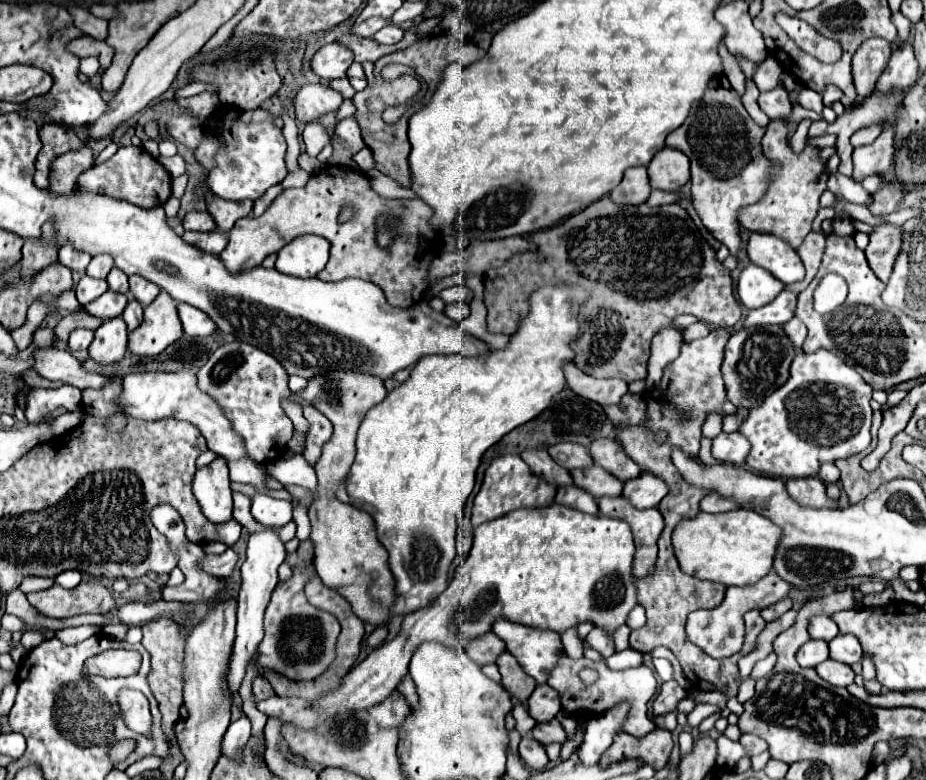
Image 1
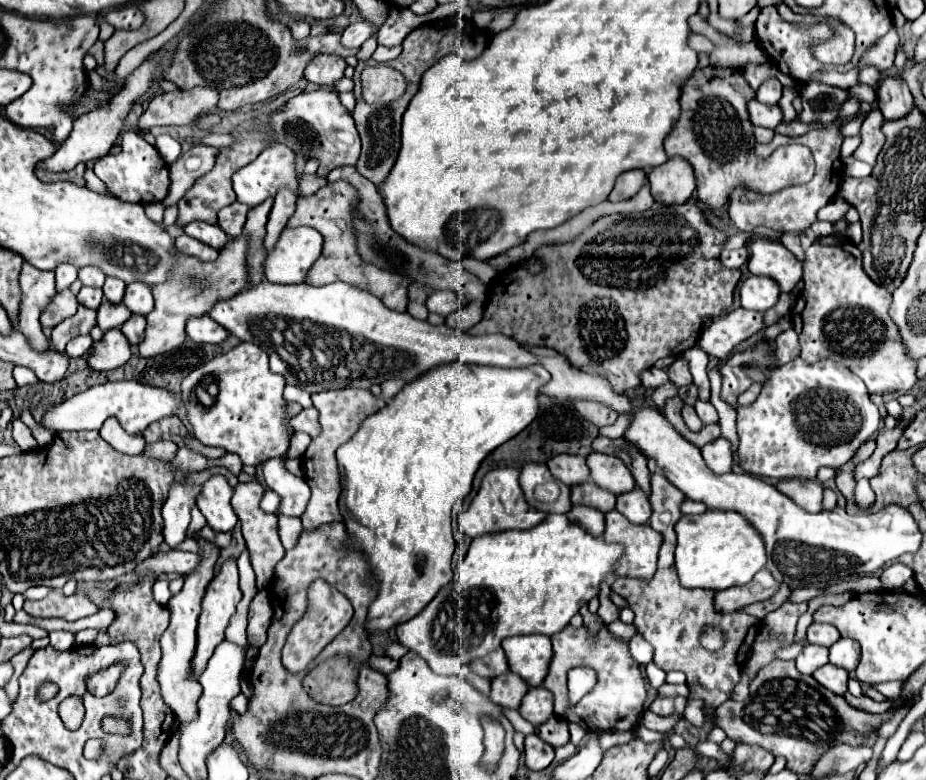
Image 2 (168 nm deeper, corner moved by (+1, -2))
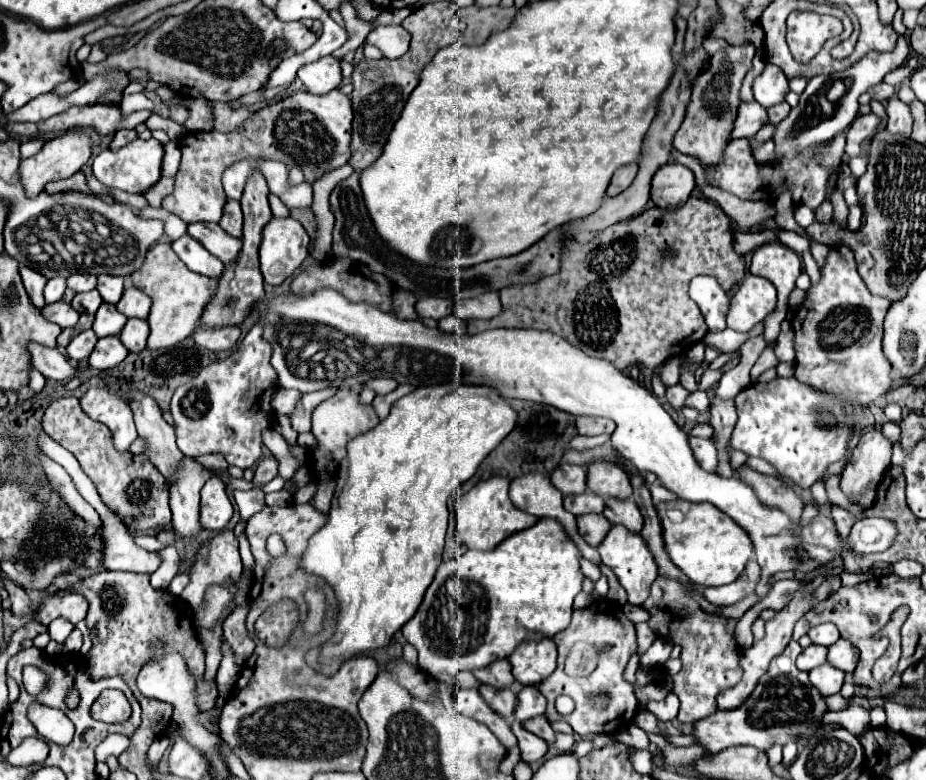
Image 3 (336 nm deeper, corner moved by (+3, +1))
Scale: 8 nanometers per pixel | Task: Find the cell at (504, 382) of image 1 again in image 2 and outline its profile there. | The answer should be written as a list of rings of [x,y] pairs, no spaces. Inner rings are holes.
[[[441,364],[439,368],[431,368],[431,372],[425,372],[419,380],[413,380],[413,382],[405,384],[405,388],[397,396],[393,396],[393,400],[385,408],[381,408],[379,412],[375,412],[373,416],[363,420],[363,424],[359,426],[355,436],[337,450],[337,462],[339,462],[339,466],[343,466],[343,472],[345,472],[345,506],[347,506],[347,512],[349,512],[349,516],[345,518],[345,526],[347,526],[347,532],[351,534],[349,546],[351,548],[361,548],[363,552],[367,552],[367,558],[371,560],[369,564],[373,568],[373,574],[379,578],[379,594],[377,594],[377,598],[371,604],[369,614],[367,614],[367,630],[371,634],[389,630],[389,628],[393,628],[401,622],[411,620],[437,596],[437,592],[443,586],[447,586],[453,580],[453,568],[451,568],[451,558],[453,558],[453,552],[455,552],[453,526],[451,526],[453,504],[461,498],[465,498],[471,492],[471,482],[473,482],[473,476],[475,476],[481,460],[491,450],[495,450],[503,442],[517,436],[523,428],[527,428],[535,420],[535,416],[539,412],[541,386],[547,384],[547,380],[551,380],[551,374],[541,364],[531,364],[527,368],[491,368],[491,366],[469,366],[469,364]]]

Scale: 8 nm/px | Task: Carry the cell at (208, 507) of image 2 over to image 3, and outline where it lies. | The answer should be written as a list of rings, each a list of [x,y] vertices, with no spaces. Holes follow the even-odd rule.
[[[211,477],[201,489],[201,525],[209,531],[221,531],[233,515],[233,505],[225,493],[225,483]]]

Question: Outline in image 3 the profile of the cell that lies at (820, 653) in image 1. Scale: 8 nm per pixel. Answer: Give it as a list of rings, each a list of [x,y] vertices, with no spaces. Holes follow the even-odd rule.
[[[811,645],[807,649],[803,649],[803,653],[797,657],[797,667],[801,671],[811,671],[819,665],[823,665],[827,661],[827,647],[823,645]]]

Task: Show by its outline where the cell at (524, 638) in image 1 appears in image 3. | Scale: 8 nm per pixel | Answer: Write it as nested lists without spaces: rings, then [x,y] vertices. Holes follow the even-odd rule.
[[[551,639],[523,643],[509,655],[509,663],[513,665],[513,677],[521,685],[537,685],[555,671],[557,645]]]

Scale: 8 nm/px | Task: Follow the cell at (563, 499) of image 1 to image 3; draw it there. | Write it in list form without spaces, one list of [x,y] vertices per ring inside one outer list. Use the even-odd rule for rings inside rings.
[[[589,513],[589,515],[579,515],[579,517],[577,517],[577,527],[579,527],[581,537],[583,537],[591,547],[597,547],[597,545],[605,539],[605,535],[609,533],[611,523],[609,523],[603,515]]]

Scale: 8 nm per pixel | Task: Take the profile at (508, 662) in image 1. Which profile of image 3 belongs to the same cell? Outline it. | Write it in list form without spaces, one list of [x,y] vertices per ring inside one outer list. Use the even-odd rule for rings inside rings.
[[[481,685],[479,693],[497,715],[505,717],[505,721],[513,721],[513,709],[517,703],[517,695],[511,689],[493,689],[489,685]]]

